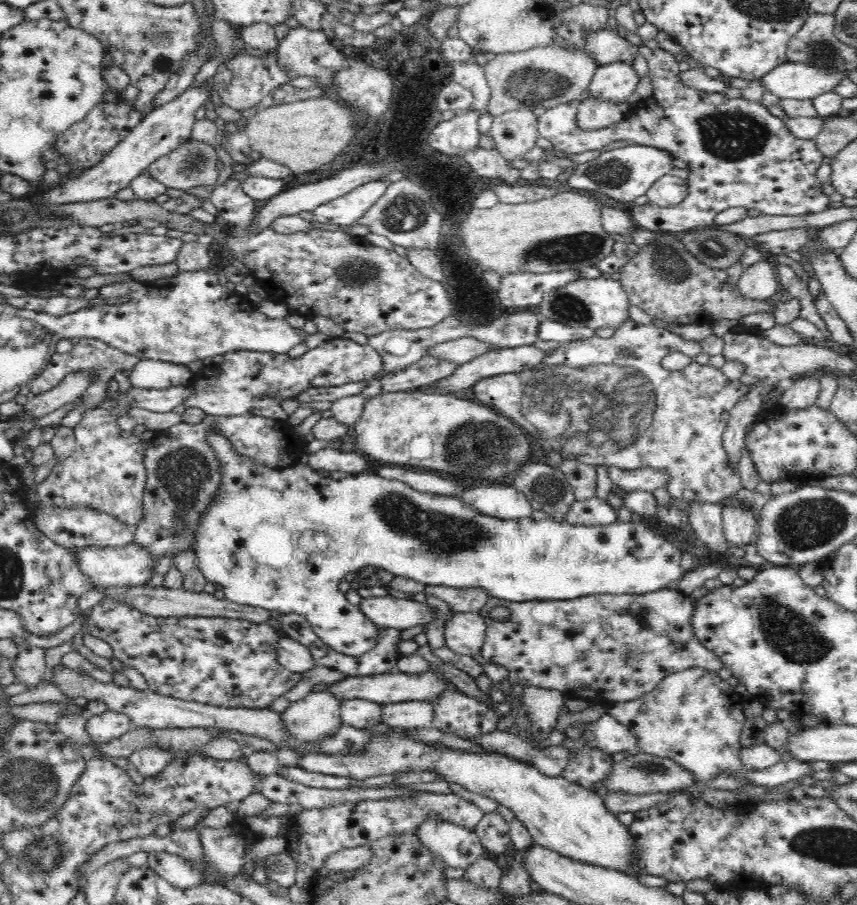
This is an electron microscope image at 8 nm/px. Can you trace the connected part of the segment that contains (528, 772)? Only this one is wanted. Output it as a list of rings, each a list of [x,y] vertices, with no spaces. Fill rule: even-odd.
[[[393,728],[374,736],[366,752],[358,756],[301,753],[296,764],[302,770],[334,776],[352,776],[364,780],[400,772],[436,772],[443,780],[460,784],[464,789],[496,800],[511,809],[531,833],[533,844],[562,857],[602,869],[614,870],[638,878],[641,870],[640,846],[628,826],[604,804],[594,791],[565,778],[542,774],[534,765],[498,752],[483,749],[468,752],[434,746],[413,740],[404,729]]]

